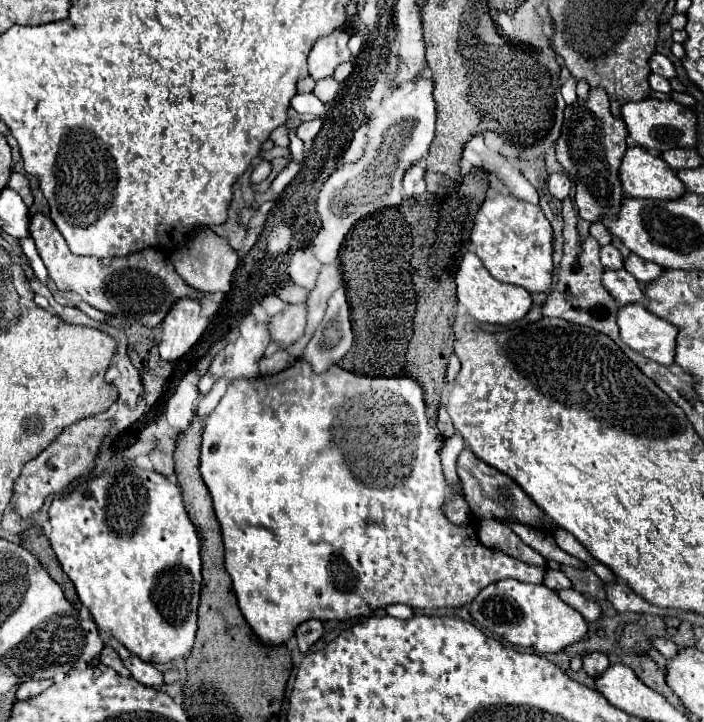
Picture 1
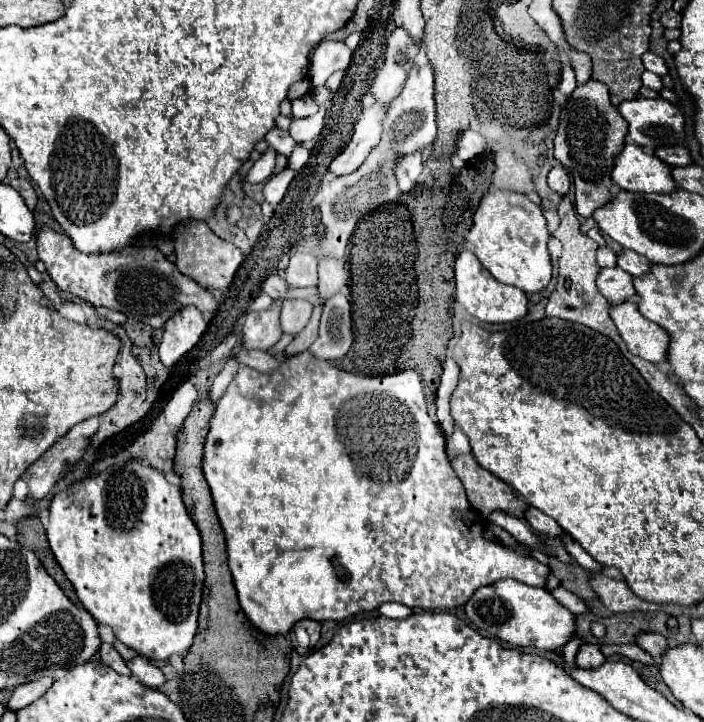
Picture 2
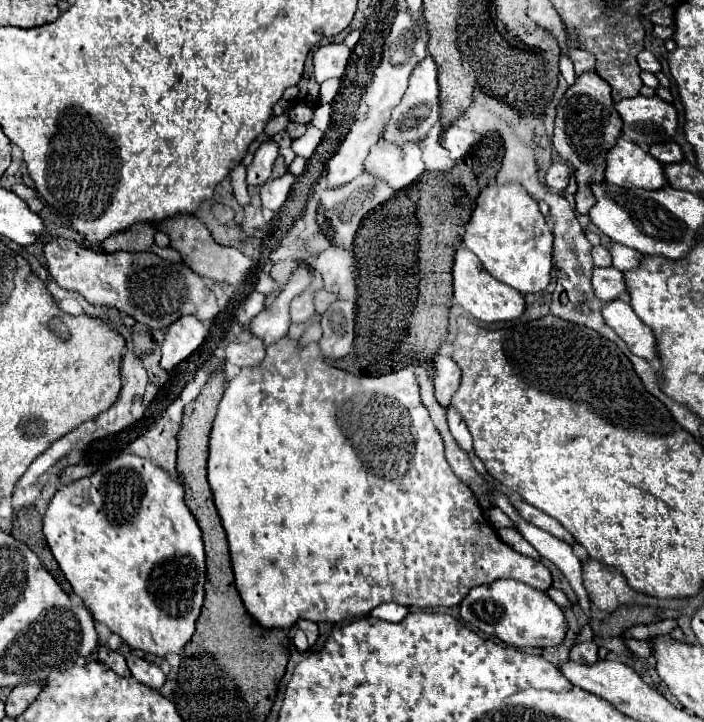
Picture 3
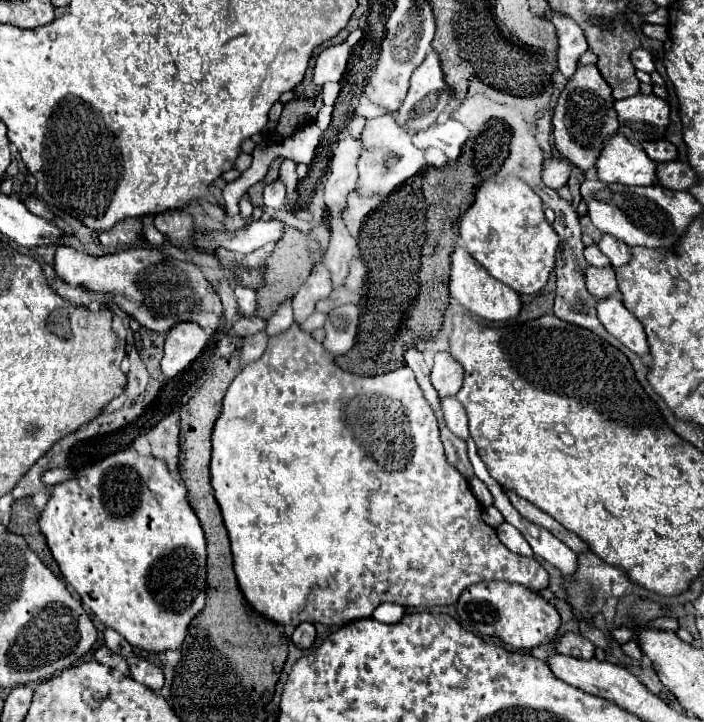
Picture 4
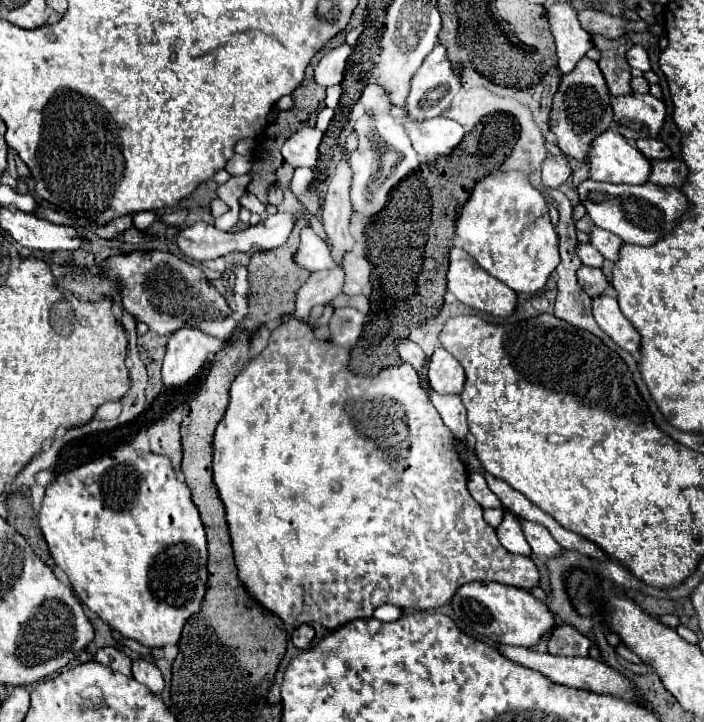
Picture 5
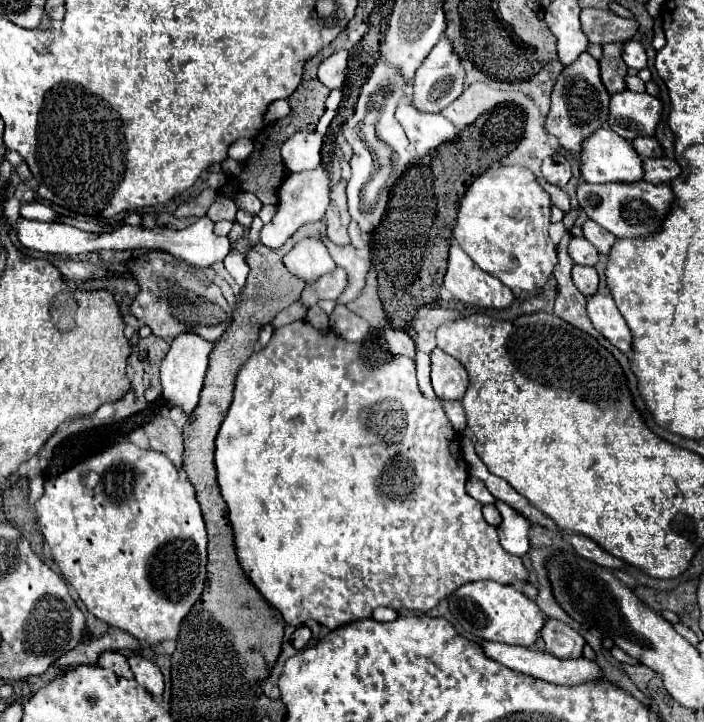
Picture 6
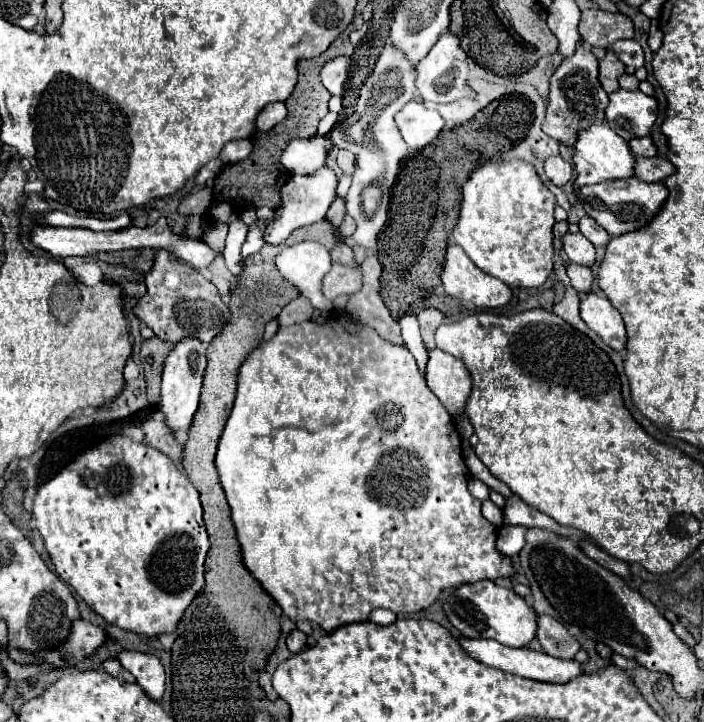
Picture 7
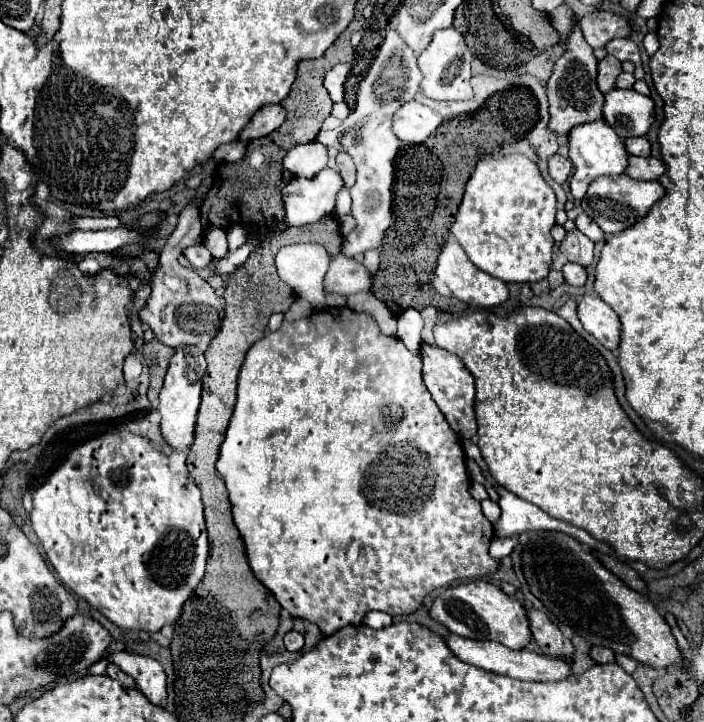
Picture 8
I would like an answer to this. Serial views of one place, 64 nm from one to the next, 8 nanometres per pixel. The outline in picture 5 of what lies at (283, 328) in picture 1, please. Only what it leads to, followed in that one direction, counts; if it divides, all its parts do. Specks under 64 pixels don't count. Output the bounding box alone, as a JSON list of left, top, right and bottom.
[294,268,344,322]

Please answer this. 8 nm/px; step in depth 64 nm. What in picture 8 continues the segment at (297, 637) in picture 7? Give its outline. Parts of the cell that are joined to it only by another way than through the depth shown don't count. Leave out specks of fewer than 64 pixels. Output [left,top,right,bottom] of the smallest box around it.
[284,630,304,652]

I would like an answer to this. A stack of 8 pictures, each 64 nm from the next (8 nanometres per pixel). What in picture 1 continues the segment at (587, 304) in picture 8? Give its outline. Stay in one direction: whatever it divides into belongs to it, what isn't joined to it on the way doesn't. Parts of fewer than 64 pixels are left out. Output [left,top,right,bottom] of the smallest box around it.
[616,302,678,366]

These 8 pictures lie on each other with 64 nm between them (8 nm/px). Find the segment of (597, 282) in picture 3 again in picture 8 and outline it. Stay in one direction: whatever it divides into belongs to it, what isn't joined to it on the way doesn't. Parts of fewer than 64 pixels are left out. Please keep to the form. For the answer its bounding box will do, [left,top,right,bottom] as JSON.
[562,262,586,286]

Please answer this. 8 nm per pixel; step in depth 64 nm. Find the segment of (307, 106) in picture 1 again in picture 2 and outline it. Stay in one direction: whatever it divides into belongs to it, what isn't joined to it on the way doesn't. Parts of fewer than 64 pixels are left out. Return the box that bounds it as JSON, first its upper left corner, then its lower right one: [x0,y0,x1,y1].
[292,96,318,119]

